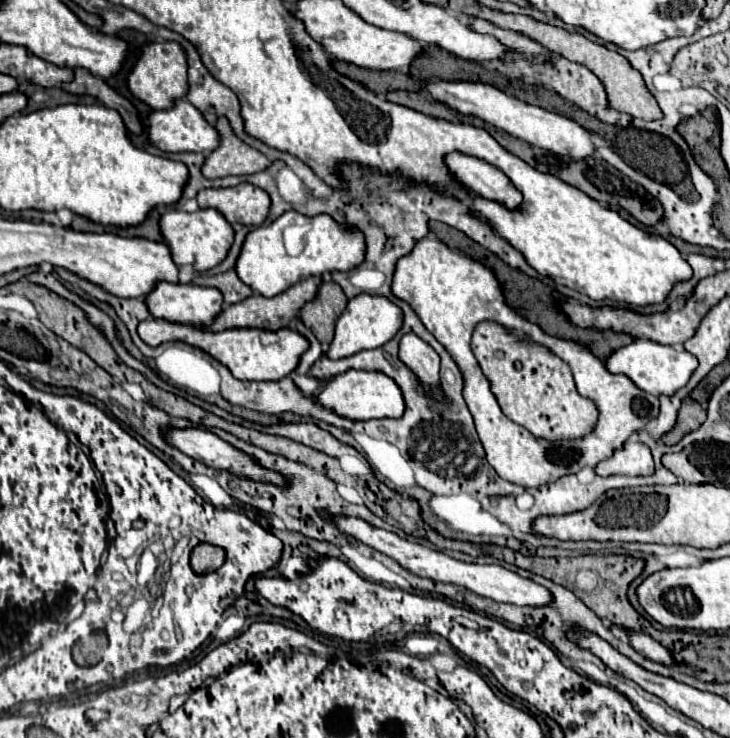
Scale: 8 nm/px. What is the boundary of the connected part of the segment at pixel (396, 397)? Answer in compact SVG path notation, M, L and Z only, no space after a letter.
M347 371L343 375L333 377L327 381L325 391L317 395L325 407L333 409L337 415L353 419L353 421L367 421L367 419L399 419L405 411L405 399L401 387L381 371Z

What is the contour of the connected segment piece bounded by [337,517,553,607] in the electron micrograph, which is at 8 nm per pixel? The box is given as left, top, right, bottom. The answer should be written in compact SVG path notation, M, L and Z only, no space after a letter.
M337 517L337 525L341 525L343 533L349 533L351 537L359 539L361 543L393 557L395 561L399 561L399 565L403 565L405 569L413 571L415 575L421 577L429 577L433 581L443 581L443 583L455 583L467 589L473 589L477 595L483 597L491 597L493 601L499 603L511 603L511 605L527 605L527 607L547 607L553 603L553 595L549 589L545 589L543 585L525 579L501 565L477 565L477 563L463 563L463 561L455 561L451 557L447 557L441 551L435 549L427 549L423 545L411 543L401 539L395 533L389 533L385 529L373 529L371 525L365 525L365 521L357 521L355 517Z

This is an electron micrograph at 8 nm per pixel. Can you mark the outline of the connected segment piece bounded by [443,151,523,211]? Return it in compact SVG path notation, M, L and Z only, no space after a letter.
M459 151L445 155L443 161L449 173L453 175L453 179L459 181L463 187L467 187L473 195L489 201L497 201L509 211L521 209L523 203L521 191L495 165Z

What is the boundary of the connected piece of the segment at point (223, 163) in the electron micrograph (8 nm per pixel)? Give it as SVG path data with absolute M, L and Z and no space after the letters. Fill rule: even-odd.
M219 117L217 131L221 135L221 145L207 155L203 173L209 179L219 179L227 175L249 175L271 167L271 161L257 149L243 143L231 129L227 117Z

